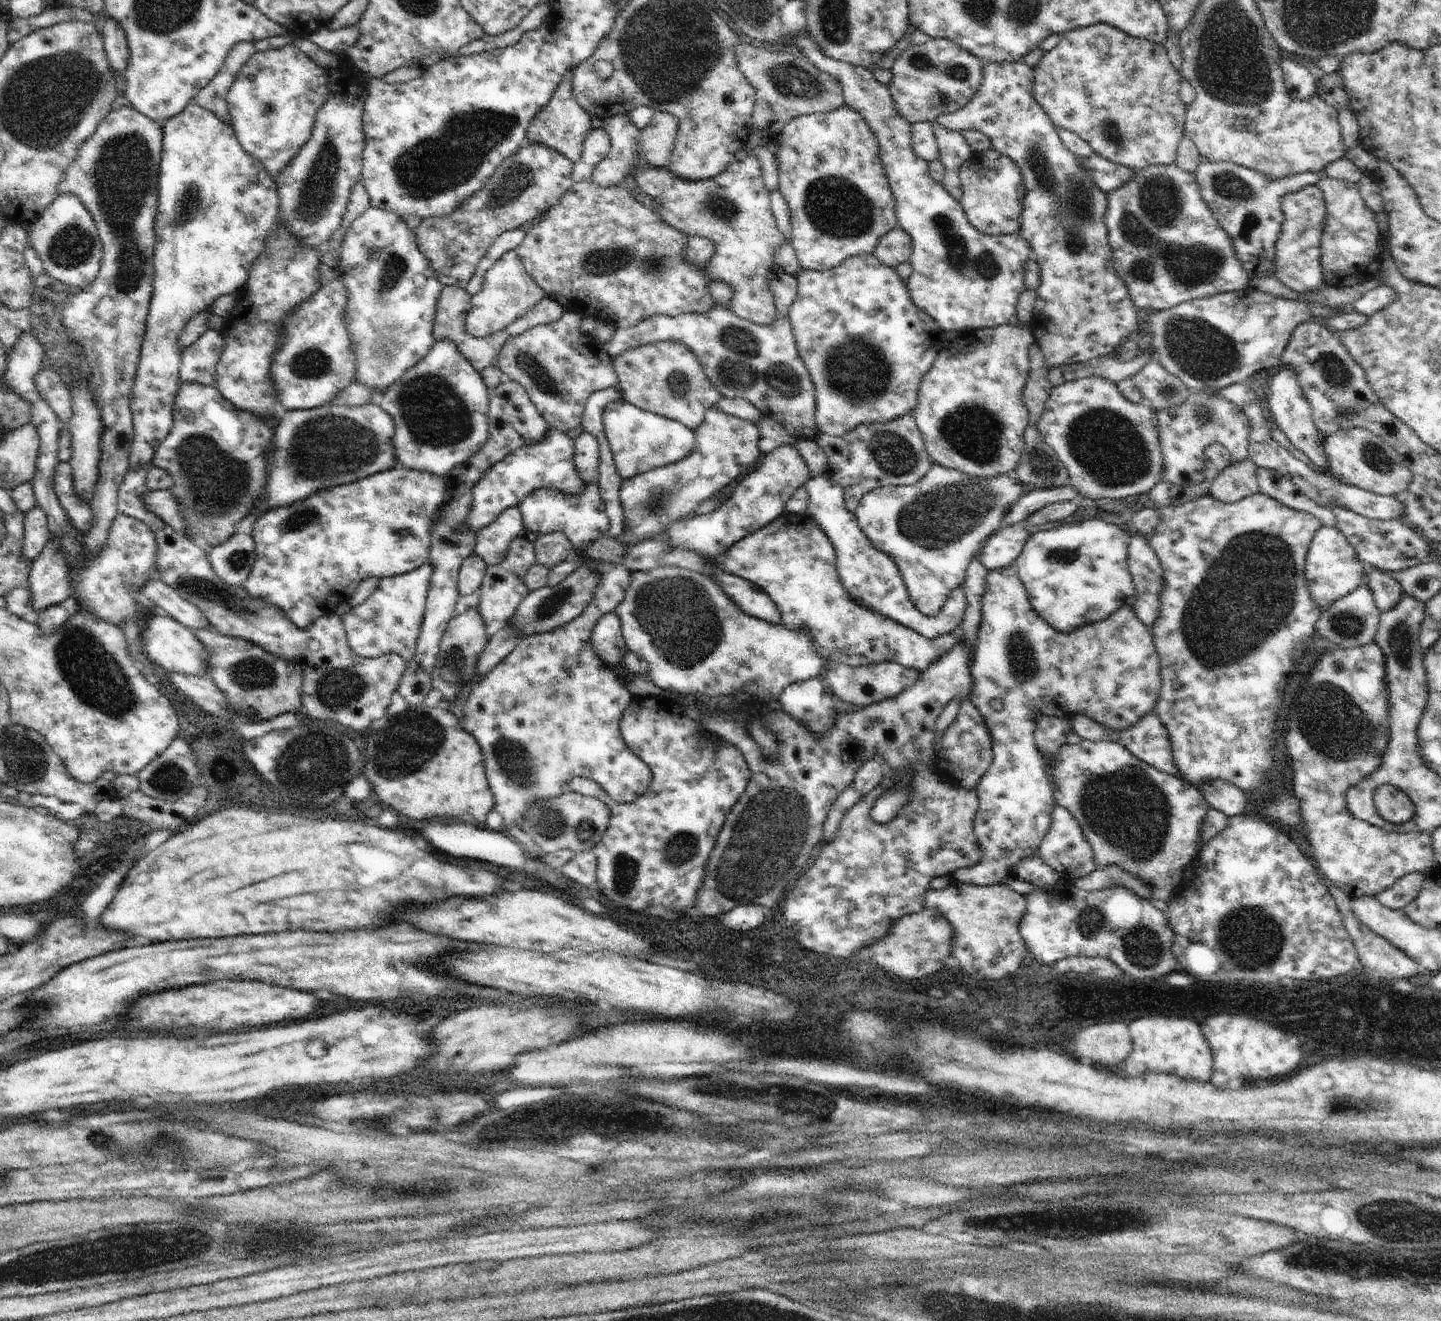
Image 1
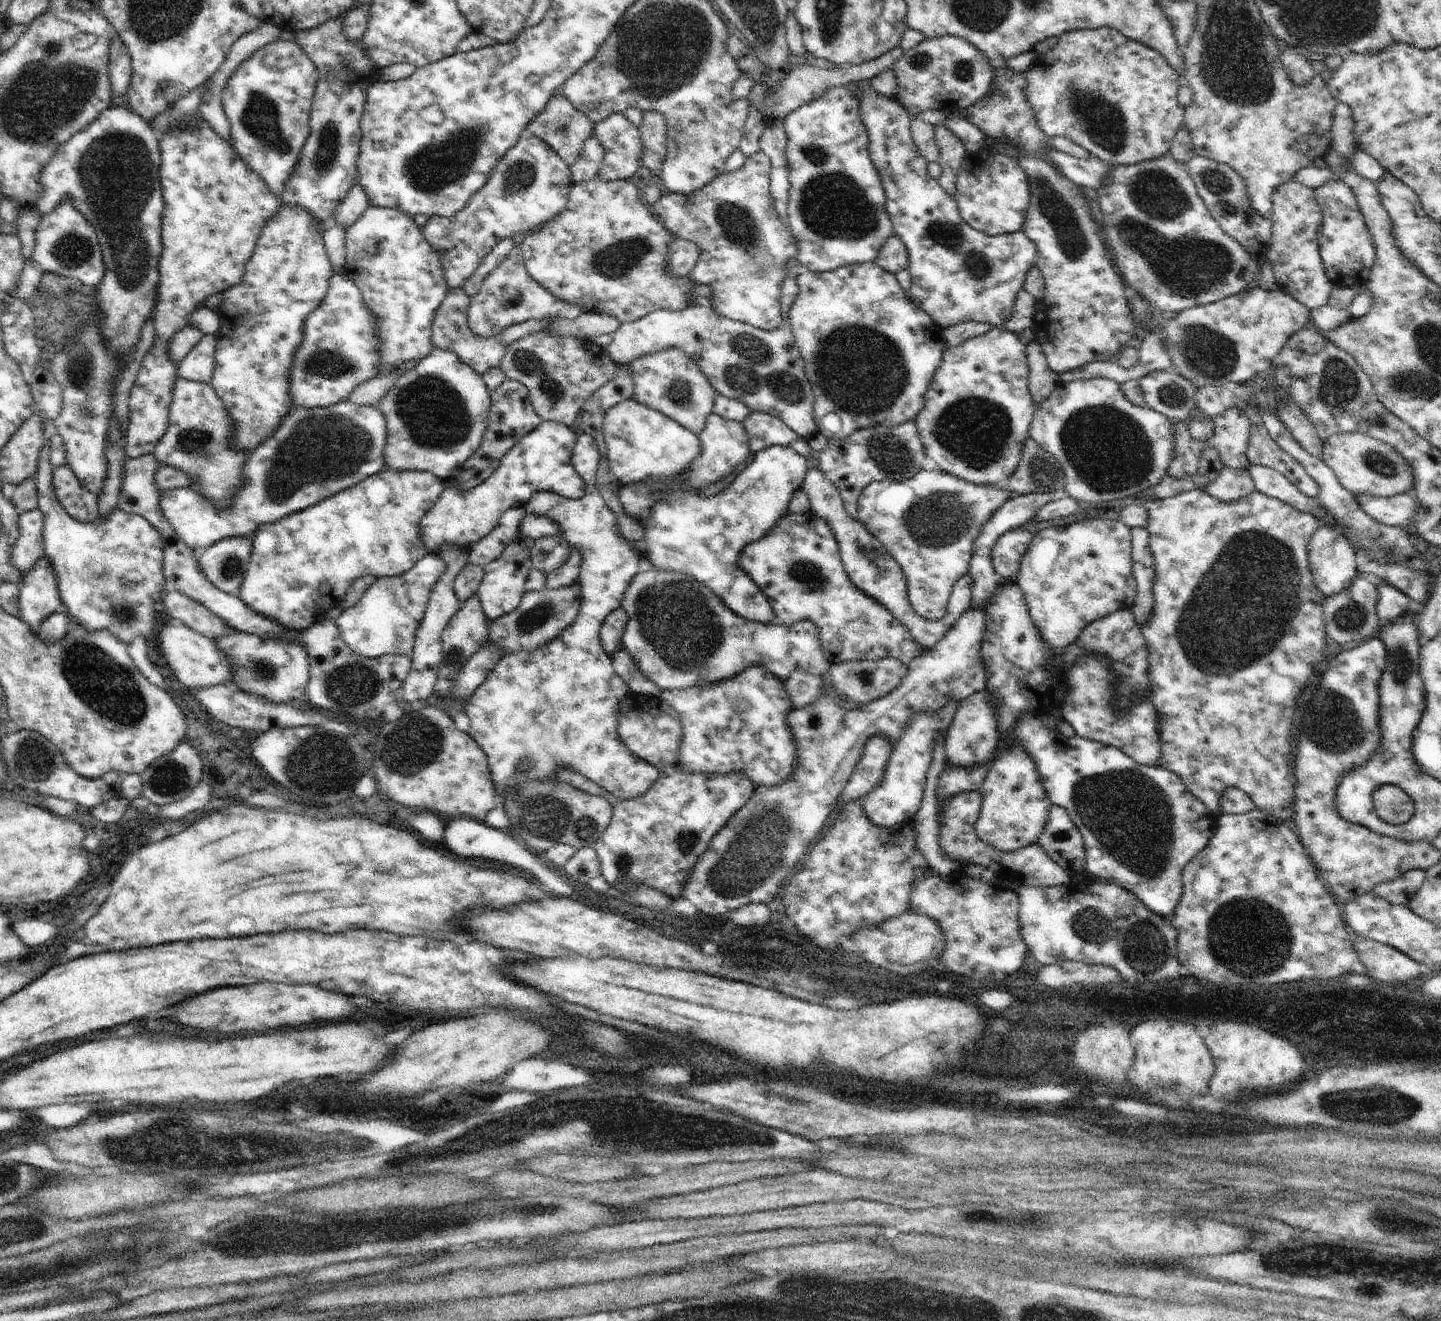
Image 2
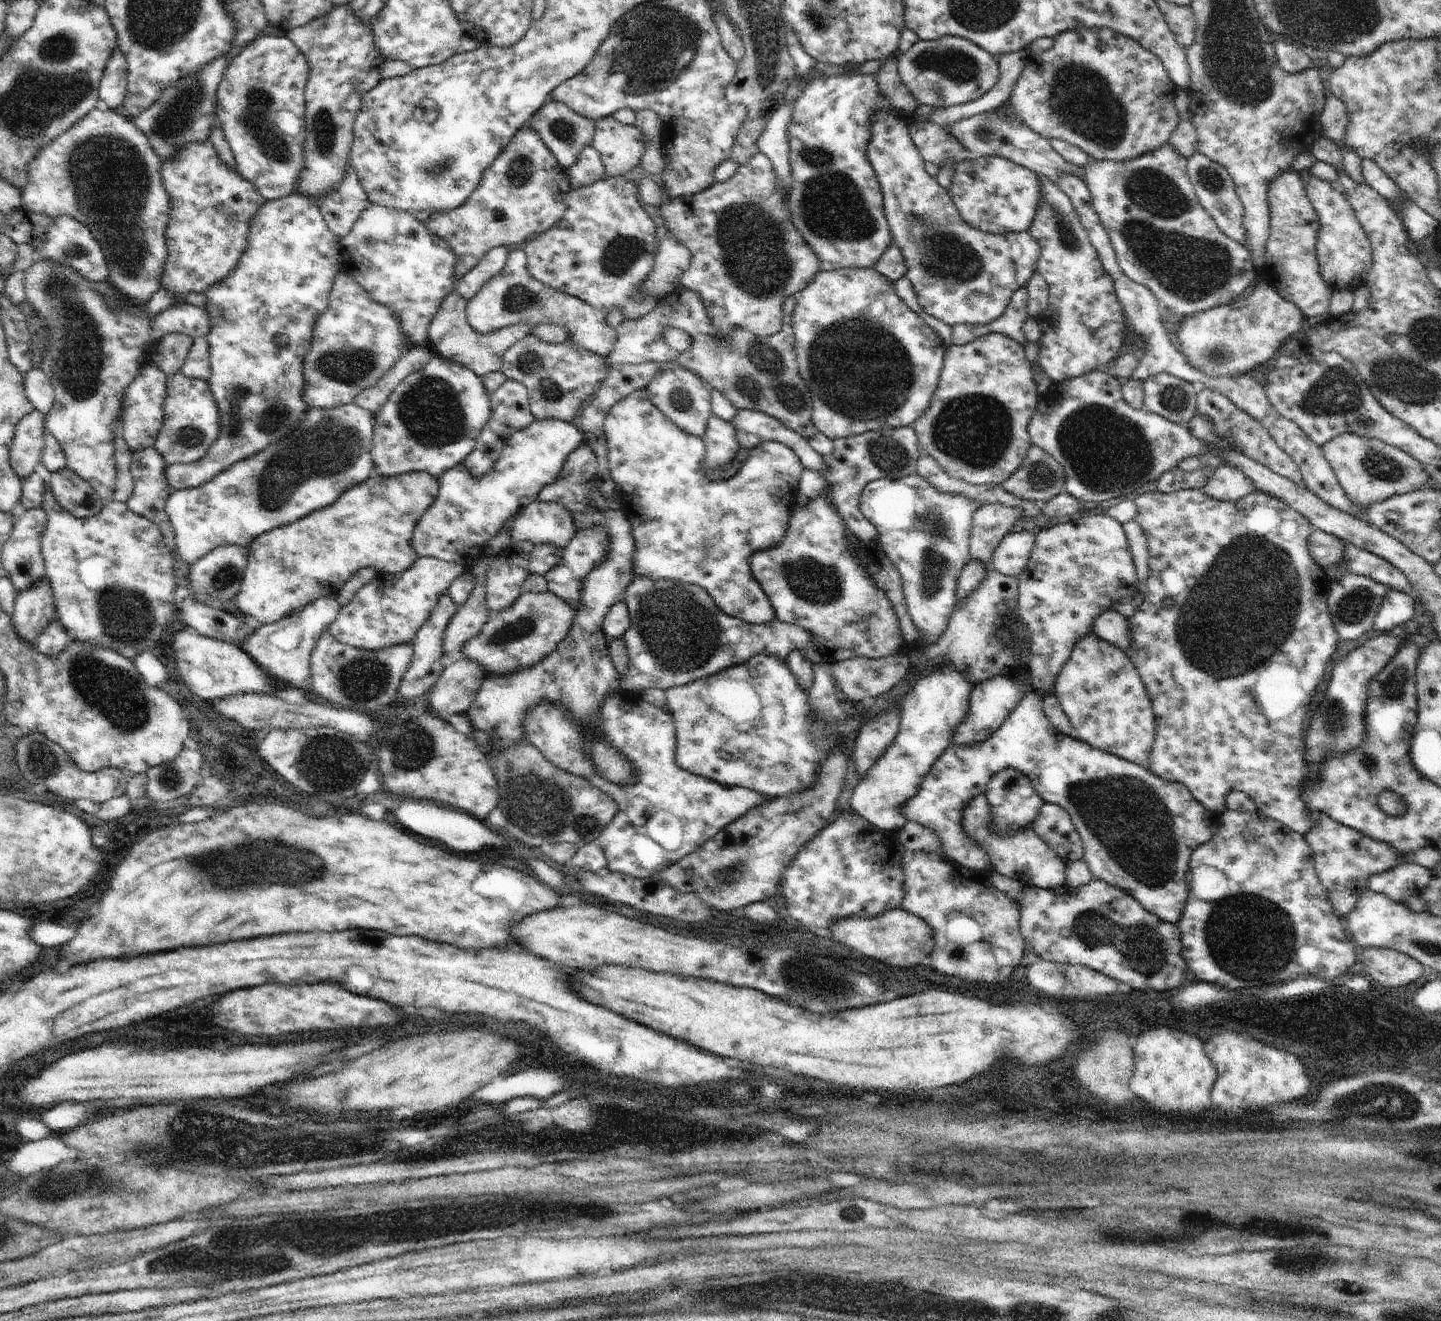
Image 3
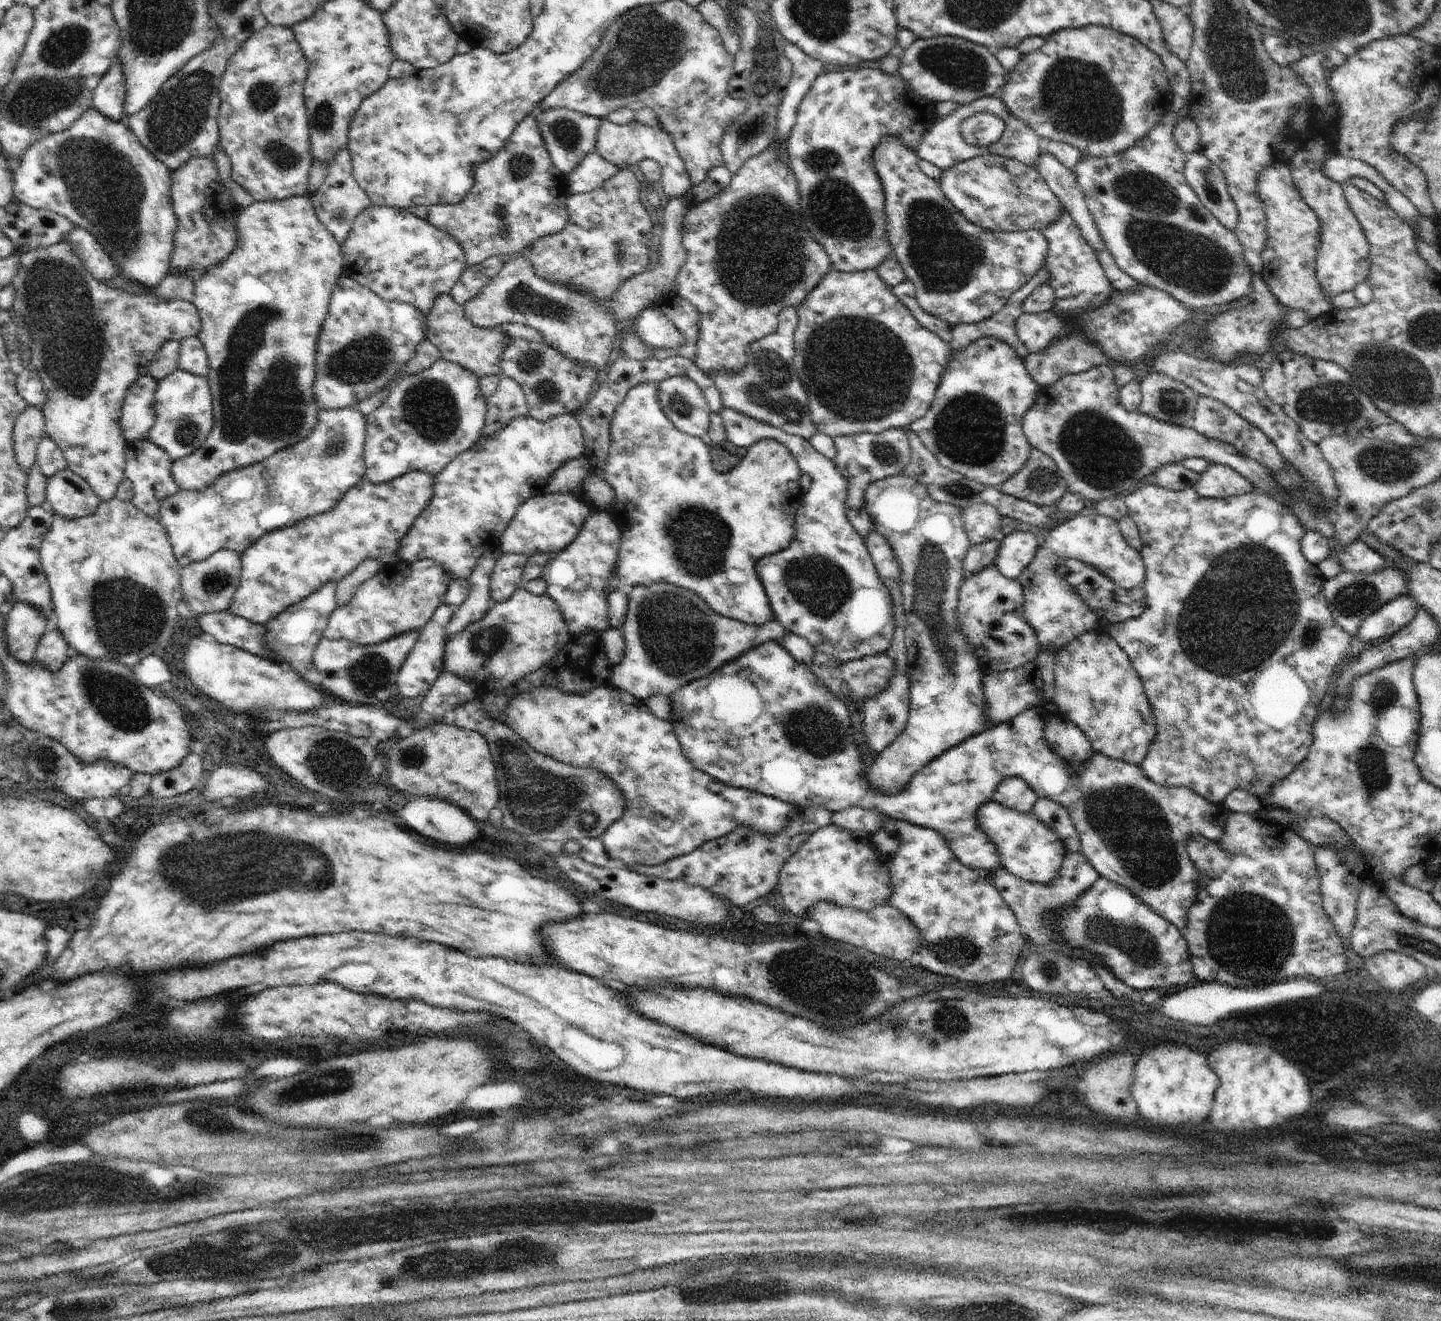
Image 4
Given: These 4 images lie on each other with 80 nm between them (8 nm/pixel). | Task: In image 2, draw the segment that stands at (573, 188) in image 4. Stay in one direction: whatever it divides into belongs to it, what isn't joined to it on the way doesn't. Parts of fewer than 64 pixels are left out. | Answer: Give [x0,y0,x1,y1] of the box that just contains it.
[571,134,605,183]

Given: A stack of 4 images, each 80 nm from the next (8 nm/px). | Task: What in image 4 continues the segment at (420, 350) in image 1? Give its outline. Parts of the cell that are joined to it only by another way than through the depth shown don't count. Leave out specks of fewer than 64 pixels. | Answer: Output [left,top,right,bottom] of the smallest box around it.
[341,205,466,320]

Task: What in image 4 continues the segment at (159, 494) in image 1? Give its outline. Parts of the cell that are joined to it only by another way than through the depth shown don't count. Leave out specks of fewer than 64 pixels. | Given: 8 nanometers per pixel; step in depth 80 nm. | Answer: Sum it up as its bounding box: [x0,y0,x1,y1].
[158,406,367,566]

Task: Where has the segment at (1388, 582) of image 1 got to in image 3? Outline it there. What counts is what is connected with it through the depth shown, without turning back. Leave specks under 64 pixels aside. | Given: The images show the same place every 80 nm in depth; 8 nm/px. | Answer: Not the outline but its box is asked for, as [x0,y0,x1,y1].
[1373,588,1415,632]

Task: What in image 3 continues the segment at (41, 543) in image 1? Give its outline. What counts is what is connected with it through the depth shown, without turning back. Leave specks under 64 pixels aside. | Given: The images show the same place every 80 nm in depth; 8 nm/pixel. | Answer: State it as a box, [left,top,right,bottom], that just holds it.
[2,508,47,592]

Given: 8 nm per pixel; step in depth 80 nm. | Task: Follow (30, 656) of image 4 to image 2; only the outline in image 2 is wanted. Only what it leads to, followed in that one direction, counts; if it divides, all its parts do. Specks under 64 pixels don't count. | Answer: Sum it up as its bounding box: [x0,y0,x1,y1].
[17,554,62,632]

